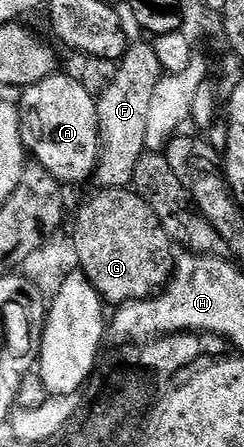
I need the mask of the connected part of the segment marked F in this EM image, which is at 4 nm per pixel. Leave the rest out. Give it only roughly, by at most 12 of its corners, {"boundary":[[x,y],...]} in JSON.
{"boundary":[[134,41],[97,97],[97,189],[132,186],[163,70]]}

